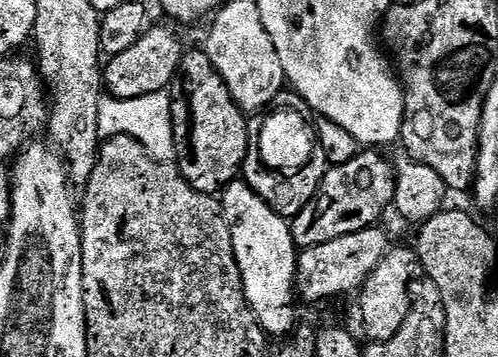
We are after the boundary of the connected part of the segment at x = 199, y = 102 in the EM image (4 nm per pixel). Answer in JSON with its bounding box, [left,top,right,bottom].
[181,49,249,195]

